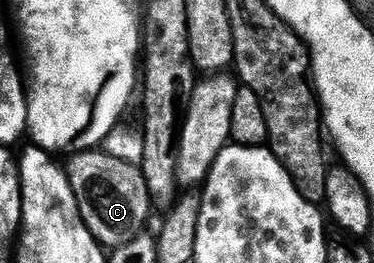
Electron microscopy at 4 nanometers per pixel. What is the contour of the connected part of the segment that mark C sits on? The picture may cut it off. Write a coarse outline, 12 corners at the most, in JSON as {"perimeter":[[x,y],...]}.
{"perimeter":[[77,151],[67,174],[83,223],[102,246],[146,228],[140,168]]}

